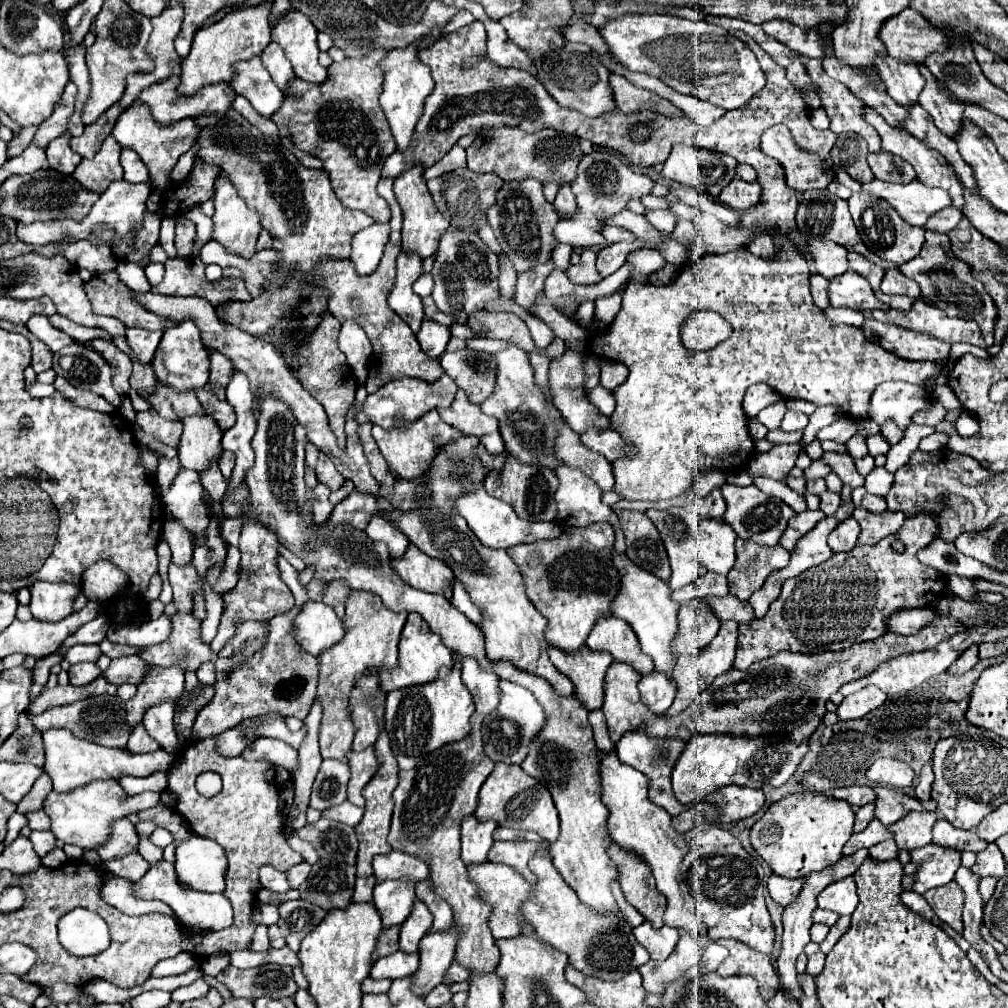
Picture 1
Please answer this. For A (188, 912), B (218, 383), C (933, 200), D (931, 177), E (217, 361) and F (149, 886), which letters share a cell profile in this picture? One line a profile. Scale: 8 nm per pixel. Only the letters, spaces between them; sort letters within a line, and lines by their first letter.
A F
B E
C
D

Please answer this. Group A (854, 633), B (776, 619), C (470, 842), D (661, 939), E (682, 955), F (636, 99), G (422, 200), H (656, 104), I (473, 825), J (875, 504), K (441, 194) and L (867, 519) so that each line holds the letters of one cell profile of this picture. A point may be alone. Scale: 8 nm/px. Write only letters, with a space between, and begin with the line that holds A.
A B
C I
D
E
F H
G
J
K
L

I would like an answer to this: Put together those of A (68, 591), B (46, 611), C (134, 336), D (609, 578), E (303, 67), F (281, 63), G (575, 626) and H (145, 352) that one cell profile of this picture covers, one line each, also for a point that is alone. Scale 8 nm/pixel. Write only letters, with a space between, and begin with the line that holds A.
A B
C H
D G
E
F

